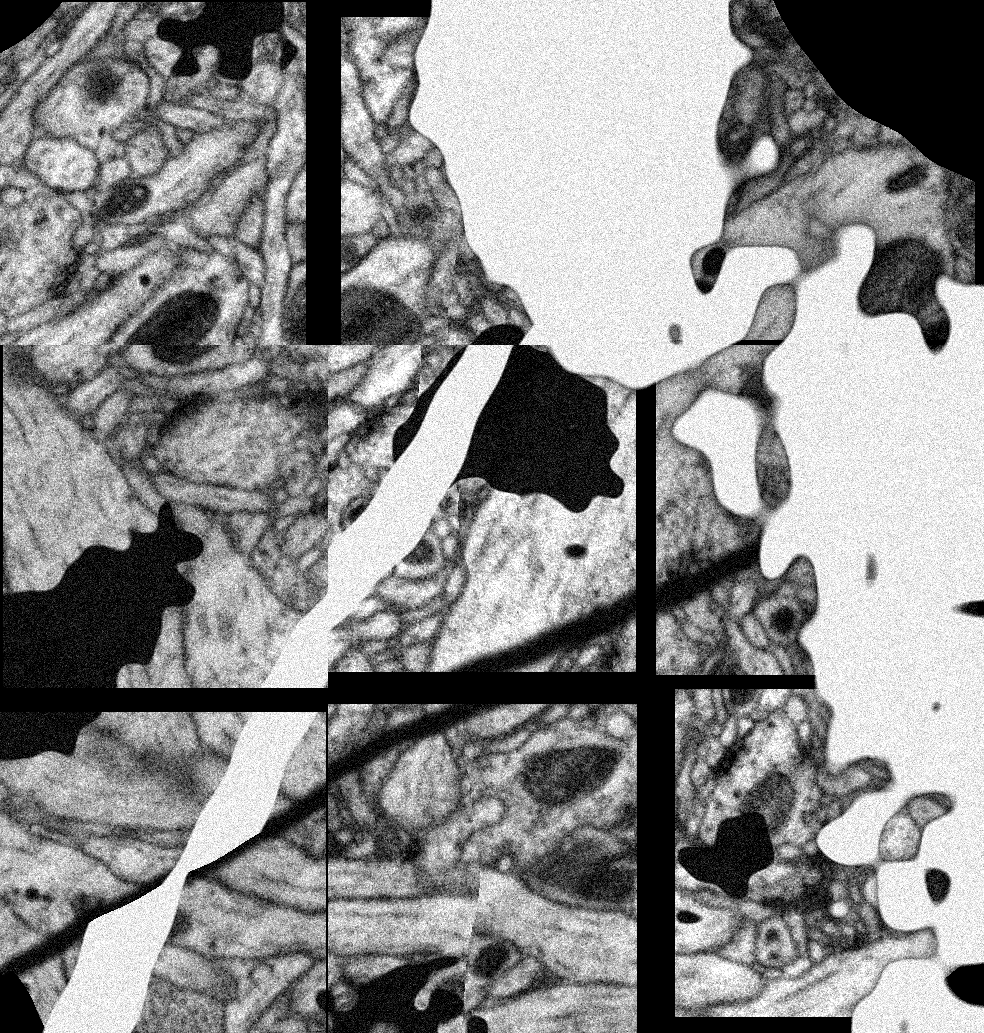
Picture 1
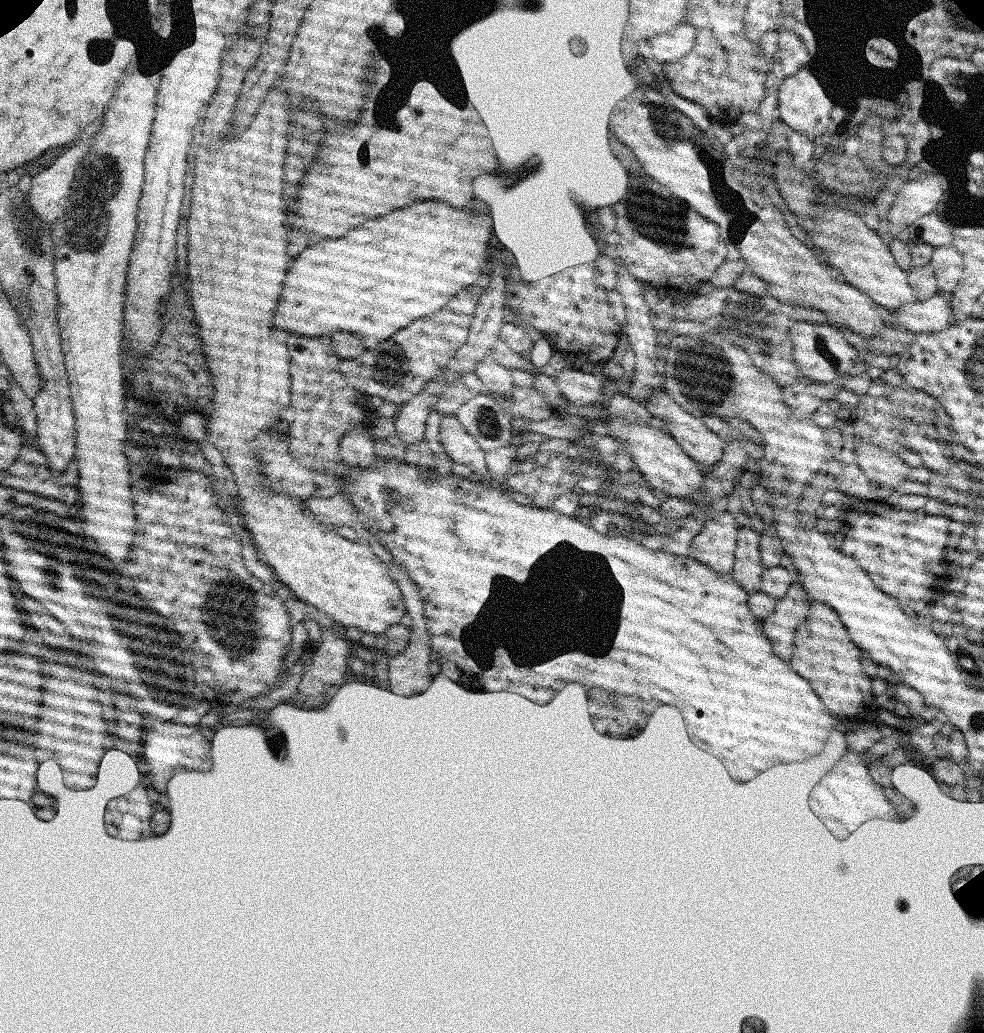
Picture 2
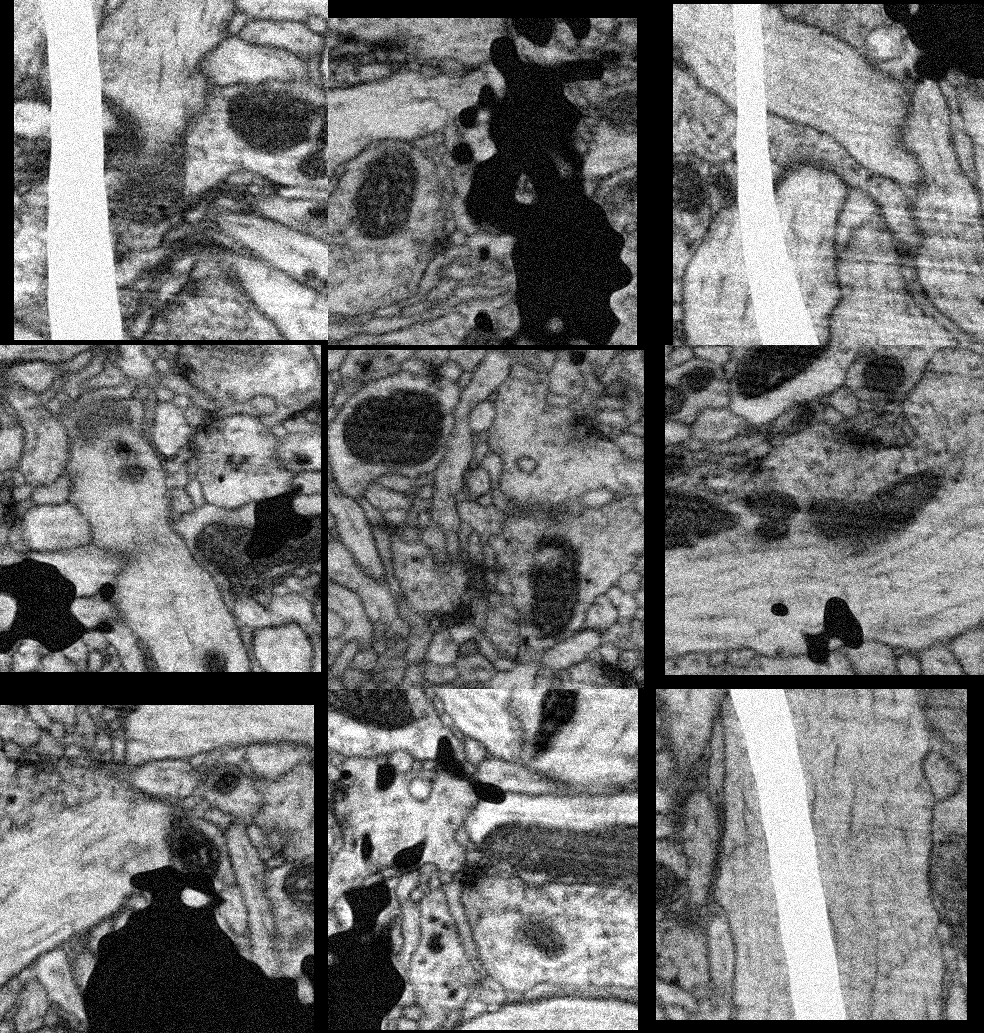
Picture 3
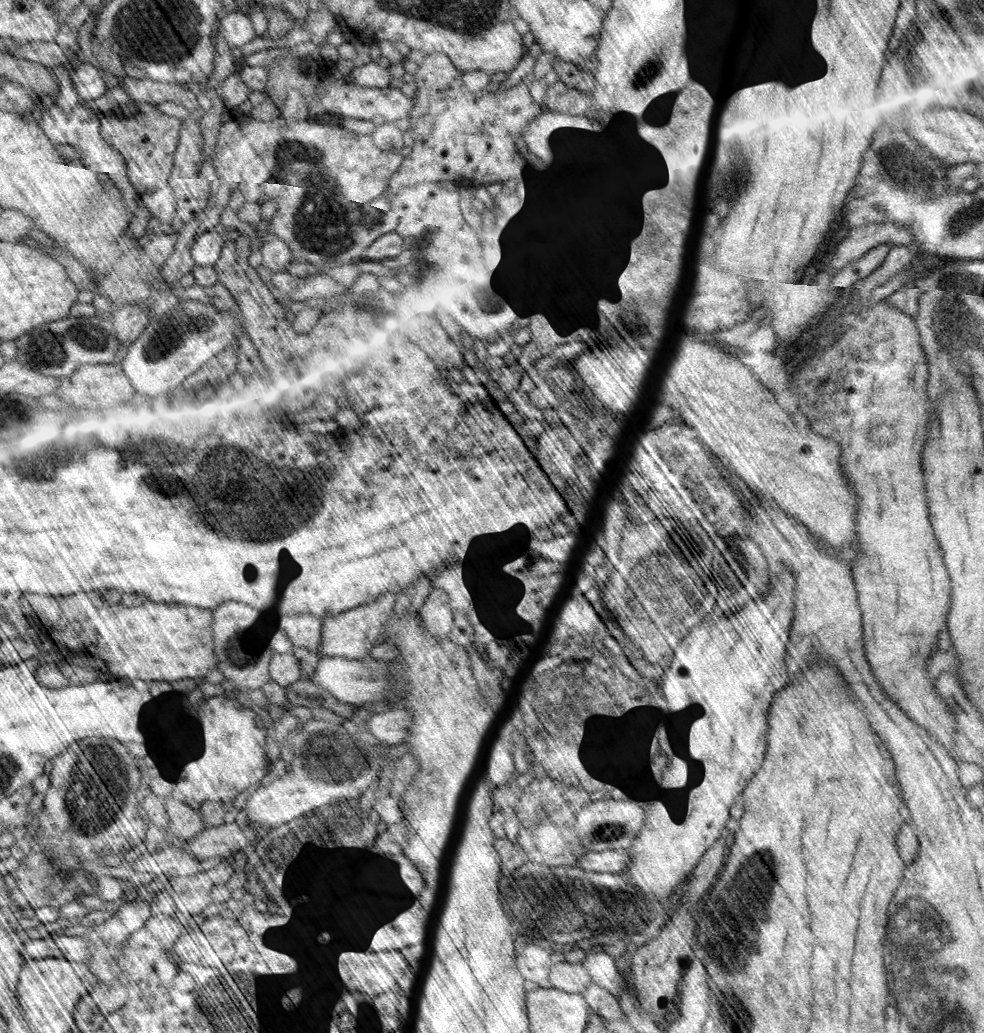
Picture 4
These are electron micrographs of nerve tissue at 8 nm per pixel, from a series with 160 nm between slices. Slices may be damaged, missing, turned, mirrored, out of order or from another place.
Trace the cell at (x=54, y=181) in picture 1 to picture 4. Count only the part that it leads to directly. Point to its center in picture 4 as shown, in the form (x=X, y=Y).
(x=556, y=1018)

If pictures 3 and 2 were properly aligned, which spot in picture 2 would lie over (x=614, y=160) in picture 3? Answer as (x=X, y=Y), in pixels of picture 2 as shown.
(x=847, y=469)

